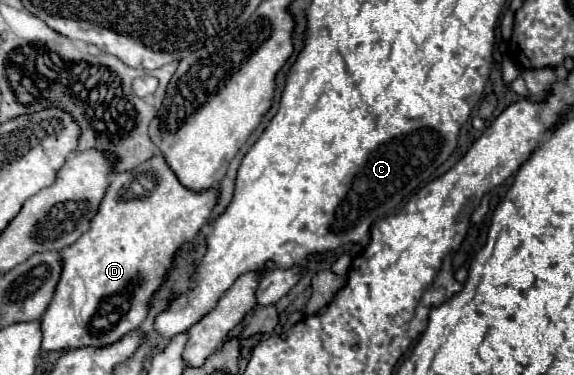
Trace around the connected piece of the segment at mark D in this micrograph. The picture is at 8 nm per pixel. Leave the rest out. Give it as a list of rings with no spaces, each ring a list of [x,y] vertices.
[[[162,154],[152,156],[150,160],[138,164],[136,168],[132,168],[132,170],[128,170],[128,172],[118,172],[118,174],[114,174],[114,176],[110,178],[110,188],[108,188],[108,192],[106,192],[106,196],[104,196],[104,200],[102,200],[102,204],[100,204],[100,210],[98,210],[98,214],[94,216],[92,224],[90,224],[90,230],[84,232],[82,238],[78,238],[78,242],[74,242],[74,246],[68,246],[68,248],[62,250],[62,276],[60,276],[60,282],[58,282],[58,286],[56,286],[56,294],[54,294],[54,298],[52,298],[52,302],[50,302],[50,306],[48,306],[48,310],[44,312],[42,322],[40,322],[40,324],[42,324],[42,334],[44,334],[44,338],[42,338],[42,350],[66,350],[66,348],[80,348],[80,346],[106,346],[106,344],[112,344],[112,342],[120,340],[126,332],[136,330],[136,328],[144,322],[144,318],[148,316],[148,304],[150,304],[150,300],[152,300],[152,294],[156,294],[158,288],[166,282],[166,276],[168,276],[168,272],[170,272],[170,268],[172,268],[174,254],[176,254],[184,244],[192,246],[192,244],[198,240],[202,226],[208,224],[208,218],[210,218],[210,214],[212,214],[212,208],[214,208],[216,202],[218,202],[218,194],[220,194],[218,188],[208,188],[208,190],[204,190],[204,192],[194,192],[194,190],[182,186],[182,184],[178,182],[176,174],[170,170],[166,158],[162,158]]]

